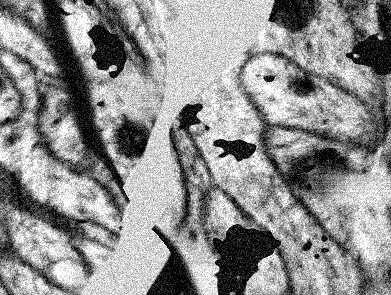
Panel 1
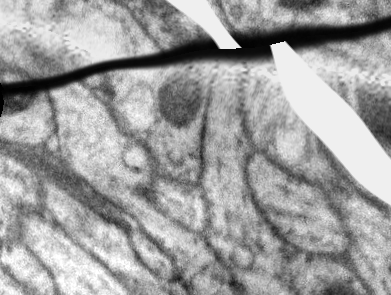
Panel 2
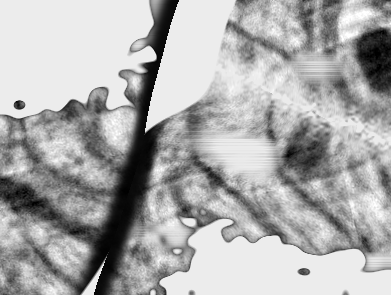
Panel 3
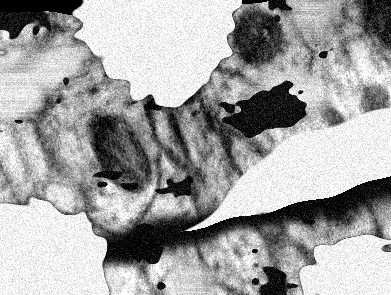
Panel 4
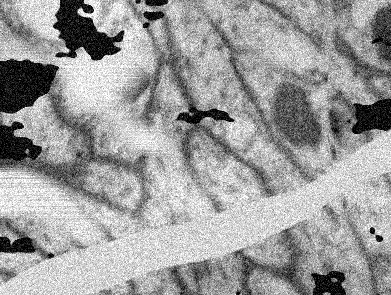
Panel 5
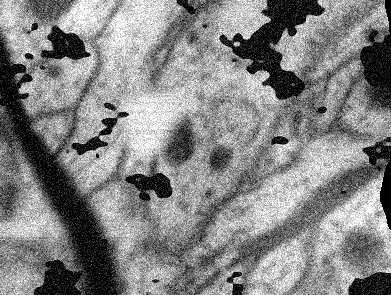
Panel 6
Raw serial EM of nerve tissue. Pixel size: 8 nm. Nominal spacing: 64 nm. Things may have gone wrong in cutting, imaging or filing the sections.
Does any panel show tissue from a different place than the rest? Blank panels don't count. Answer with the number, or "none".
none

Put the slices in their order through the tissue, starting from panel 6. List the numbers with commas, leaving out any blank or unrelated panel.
6, 1, 3, 5, 2, 4

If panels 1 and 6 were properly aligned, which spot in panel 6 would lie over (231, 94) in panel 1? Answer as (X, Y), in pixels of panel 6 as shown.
(99, 82)

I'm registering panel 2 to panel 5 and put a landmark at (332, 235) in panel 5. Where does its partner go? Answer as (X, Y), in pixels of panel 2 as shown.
(381, 221)

